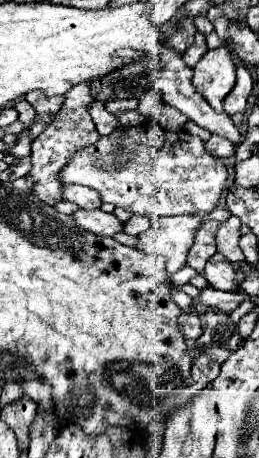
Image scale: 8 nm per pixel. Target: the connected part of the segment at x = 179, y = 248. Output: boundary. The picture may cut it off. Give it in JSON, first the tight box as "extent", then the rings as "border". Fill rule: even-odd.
{"extent":[136,208,230,276],"border":[[[214,208],[208,216],[188,214],[188,216],[160,218],[144,234],[138,236],[136,248],[146,254],[160,256],[166,262],[166,272],[172,276],[176,270],[180,270],[186,264],[188,246],[192,246],[194,232],[204,218],[226,222],[230,218],[230,212],[226,208]]]}

